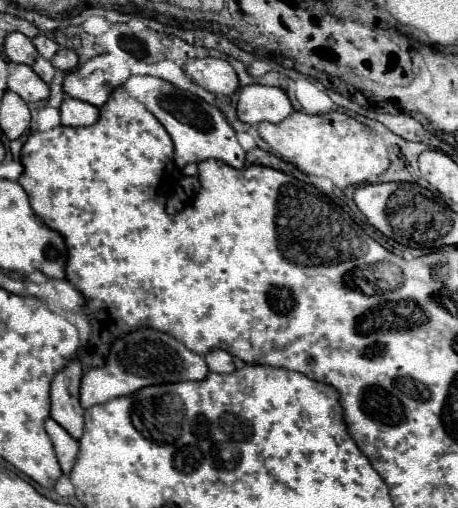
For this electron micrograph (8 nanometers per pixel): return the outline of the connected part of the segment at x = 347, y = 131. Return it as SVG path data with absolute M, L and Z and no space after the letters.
M294 111L280 123L260 123L258 133L274 155L282 157L288 163L294 163L308 175L332 179L338 189L370 183L390 165L382 137L368 125L340 111L330 111L324 115L308 115L302 111Z

